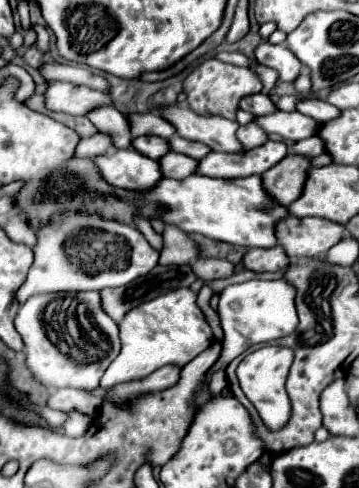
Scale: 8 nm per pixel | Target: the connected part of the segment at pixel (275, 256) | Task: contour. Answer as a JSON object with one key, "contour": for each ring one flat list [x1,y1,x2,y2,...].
{"contour":[[281,245,273,249,249,249,243,257,243,265,251,271,279,271,289,267,289,257]]}

